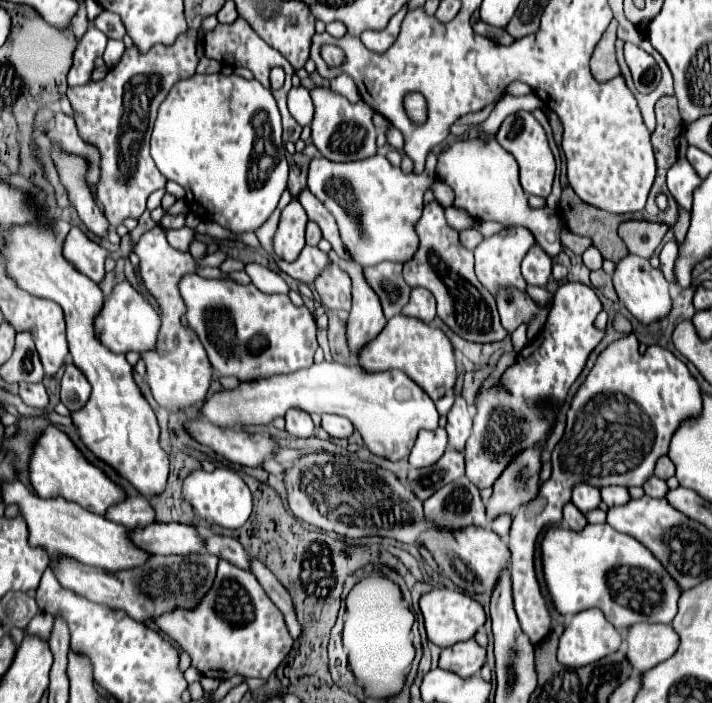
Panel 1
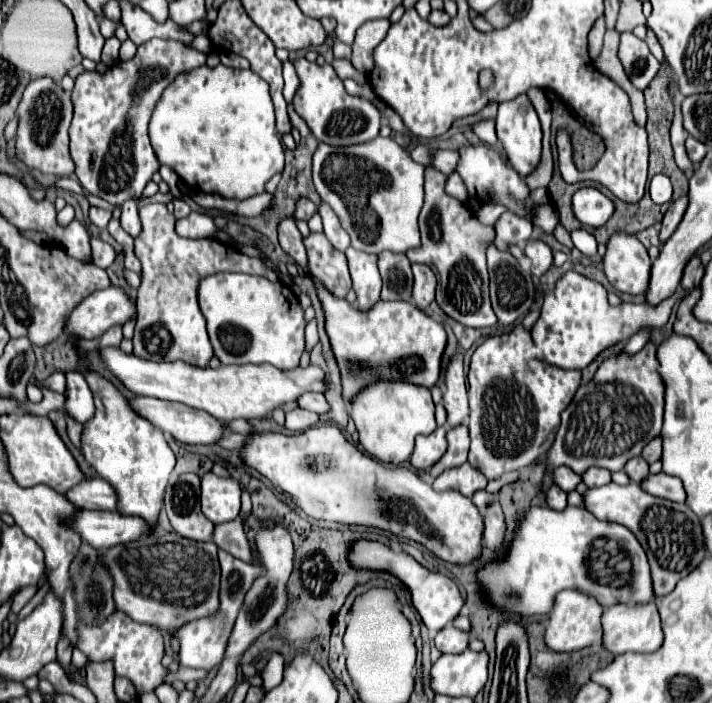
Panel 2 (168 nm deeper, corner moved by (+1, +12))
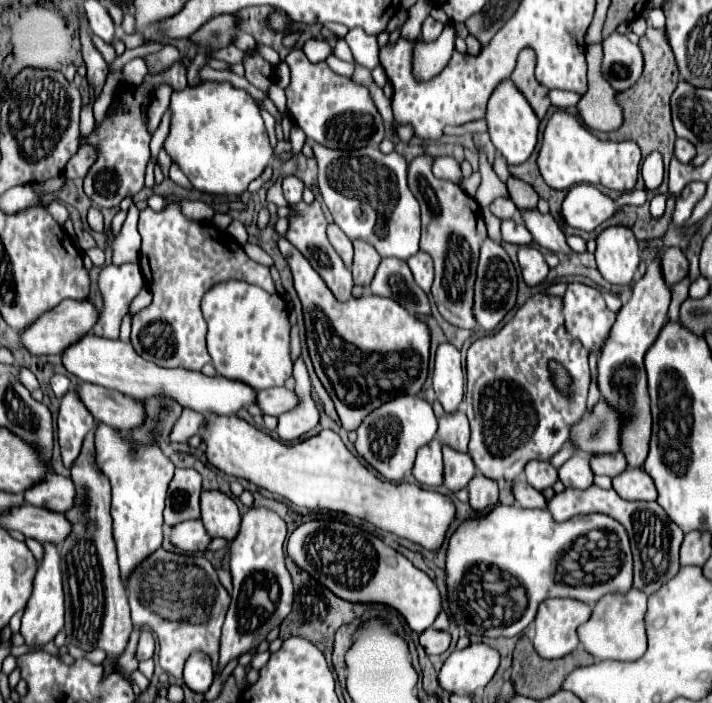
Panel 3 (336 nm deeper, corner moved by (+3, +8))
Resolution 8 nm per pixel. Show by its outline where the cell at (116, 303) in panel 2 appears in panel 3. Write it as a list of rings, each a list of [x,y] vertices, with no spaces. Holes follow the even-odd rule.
[[[62,300],[62,304],[44,312],[32,324],[28,324],[20,334],[20,342],[32,356],[60,354],[62,348],[66,348],[66,344],[70,344],[70,340],[78,340],[78,336],[82,336],[82,332],[90,332],[96,318],[98,318],[98,310],[88,300],[82,300],[82,302]]]

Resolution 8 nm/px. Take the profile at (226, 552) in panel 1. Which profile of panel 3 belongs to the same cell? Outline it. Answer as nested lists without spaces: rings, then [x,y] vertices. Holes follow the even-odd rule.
[[[176,470],[168,486],[168,498],[164,508],[166,526],[174,526],[182,520],[200,518],[200,492],[202,478],[196,470]]]

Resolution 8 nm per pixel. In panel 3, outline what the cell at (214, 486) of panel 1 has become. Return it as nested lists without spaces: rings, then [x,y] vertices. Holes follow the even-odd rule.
[[[206,490],[200,496],[200,508],[202,524],[210,538],[224,538],[226,542],[236,538],[240,530],[240,510],[230,496],[218,490]]]

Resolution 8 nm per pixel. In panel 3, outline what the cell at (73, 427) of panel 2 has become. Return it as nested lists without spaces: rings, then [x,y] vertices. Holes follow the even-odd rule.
[[[90,430],[84,438],[82,452],[78,460],[74,462],[74,468],[70,472],[74,488],[76,488],[76,498],[74,506],[64,512],[66,520],[72,526],[70,536],[58,546],[60,556],[62,556],[62,584],[64,584],[64,602],[66,602],[66,624],[64,632],[66,638],[84,650],[92,648],[102,648],[108,652],[108,660],[104,662],[106,674],[114,672],[112,670],[112,660],[124,652],[128,644],[128,636],[132,632],[132,620],[130,620],[130,606],[126,598],[126,590],[122,580],[118,578],[118,562],[116,562],[116,552],[114,552],[114,540],[112,540],[112,518],[110,518],[110,482],[102,474],[102,470],[96,464],[96,448],[94,448],[94,430]]]

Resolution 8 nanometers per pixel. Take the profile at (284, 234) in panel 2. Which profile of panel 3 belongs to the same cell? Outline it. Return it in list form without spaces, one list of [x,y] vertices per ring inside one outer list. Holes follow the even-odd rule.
[[[278,240],[278,250],[292,270],[294,288],[302,302],[306,346],[314,372],[330,394],[342,428],[356,430],[370,412],[388,400],[420,394],[428,376],[430,356],[430,332],[426,324],[392,298],[366,294],[340,302],[288,240]]]

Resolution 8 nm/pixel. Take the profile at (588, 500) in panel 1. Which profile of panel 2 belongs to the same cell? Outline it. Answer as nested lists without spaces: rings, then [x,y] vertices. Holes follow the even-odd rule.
[[[560,466],[556,472],[554,472],[554,482],[556,486],[560,486],[564,492],[572,492],[576,490],[576,486],[582,482],[582,476],[572,472],[568,466]]]

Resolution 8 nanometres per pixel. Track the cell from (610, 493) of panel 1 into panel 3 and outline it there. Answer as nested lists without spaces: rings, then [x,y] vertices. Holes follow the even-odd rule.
[[[576,454],[572,456],[568,462],[562,464],[562,468],[558,468],[558,480],[568,488],[588,488],[592,486],[592,478],[594,474],[590,472],[590,466],[586,464],[586,458]]]

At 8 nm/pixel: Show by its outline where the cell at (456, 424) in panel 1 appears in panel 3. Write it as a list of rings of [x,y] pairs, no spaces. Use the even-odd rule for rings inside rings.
[[[444,342],[436,350],[436,364],[434,364],[434,392],[438,402],[444,406],[446,412],[458,410],[462,396],[464,396],[464,372],[460,362],[460,352]]]

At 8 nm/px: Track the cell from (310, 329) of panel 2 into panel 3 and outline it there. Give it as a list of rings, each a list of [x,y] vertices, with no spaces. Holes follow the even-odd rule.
[[[298,358],[298,362],[294,364],[294,374],[292,378],[296,380],[296,386],[294,386],[294,392],[298,394],[298,406],[292,408],[290,412],[282,414],[278,418],[278,438],[282,442],[292,442],[296,438],[300,438],[302,434],[310,432],[312,428],[318,426],[320,422],[320,414],[318,414],[318,408],[312,400],[312,394],[310,394],[310,378],[308,378],[308,370],[302,362],[302,358]]]

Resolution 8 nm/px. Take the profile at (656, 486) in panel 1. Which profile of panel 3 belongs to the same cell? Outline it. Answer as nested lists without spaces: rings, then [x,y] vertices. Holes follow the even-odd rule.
[[[620,452],[612,454],[592,454],[590,456],[590,468],[594,474],[604,474],[604,476],[618,476],[618,472],[626,470],[626,460]]]

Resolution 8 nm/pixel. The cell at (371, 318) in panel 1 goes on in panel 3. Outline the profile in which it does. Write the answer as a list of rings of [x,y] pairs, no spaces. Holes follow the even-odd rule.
[[[352,240],[352,244],[354,244],[354,264],[352,264],[354,282],[368,286],[380,264],[380,254],[364,240]]]

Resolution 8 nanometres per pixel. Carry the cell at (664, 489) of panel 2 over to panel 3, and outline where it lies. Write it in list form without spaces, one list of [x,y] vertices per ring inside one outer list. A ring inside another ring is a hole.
[[[626,468],[626,472],[612,478],[612,488],[624,500],[656,500],[654,482],[642,468]]]

